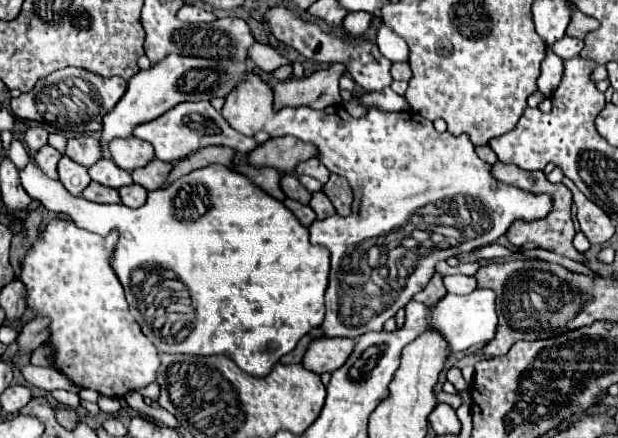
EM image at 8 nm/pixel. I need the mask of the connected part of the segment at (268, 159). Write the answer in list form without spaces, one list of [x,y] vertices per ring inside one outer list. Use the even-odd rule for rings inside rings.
[[[272,137],[248,153],[248,163],[254,167],[272,167],[280,173],[294,173],[296,165],[310,157],[316,157],[314,145],[302,143],[296,137]]]

